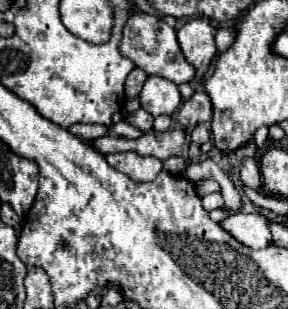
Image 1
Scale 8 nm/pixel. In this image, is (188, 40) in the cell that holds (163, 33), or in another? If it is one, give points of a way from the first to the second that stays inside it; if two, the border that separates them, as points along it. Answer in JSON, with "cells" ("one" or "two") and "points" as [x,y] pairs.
{"cells":"two","points":[[176,31],[177,42],[181,47],[181,52],[183,52],[185,60],[195,69],[196,77]]}

